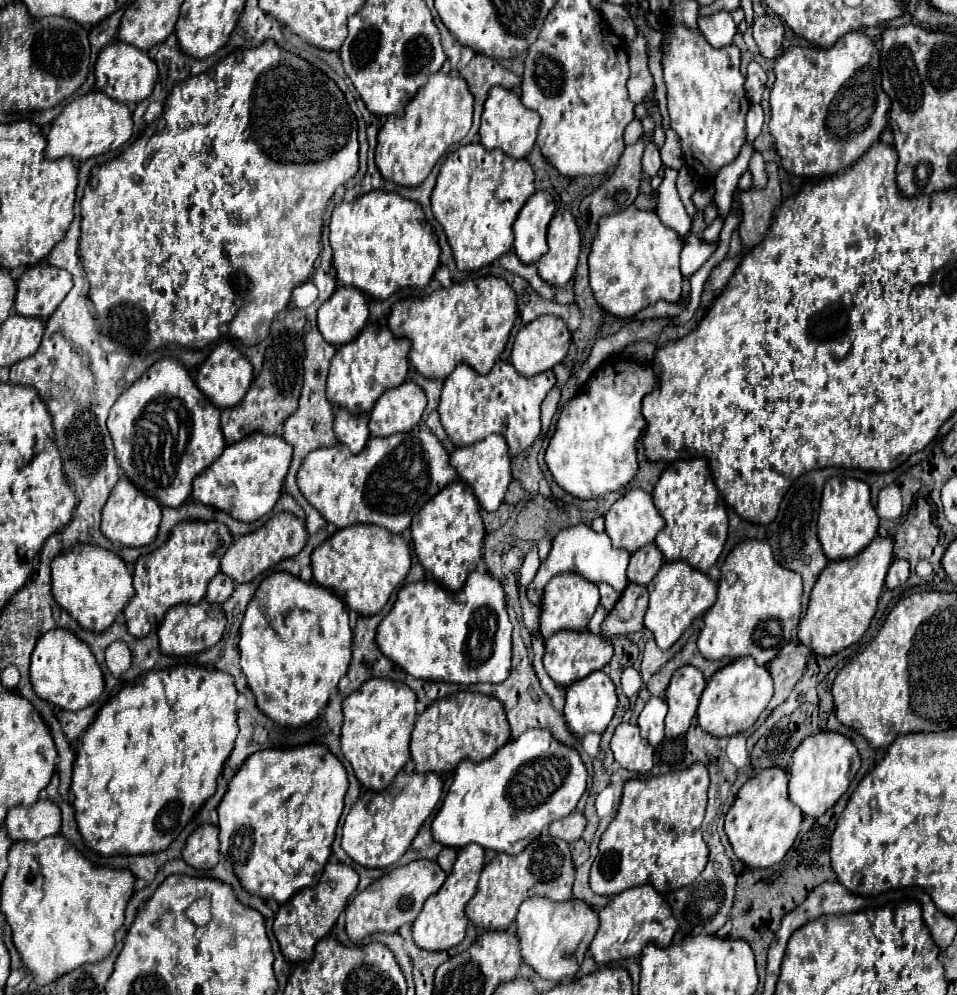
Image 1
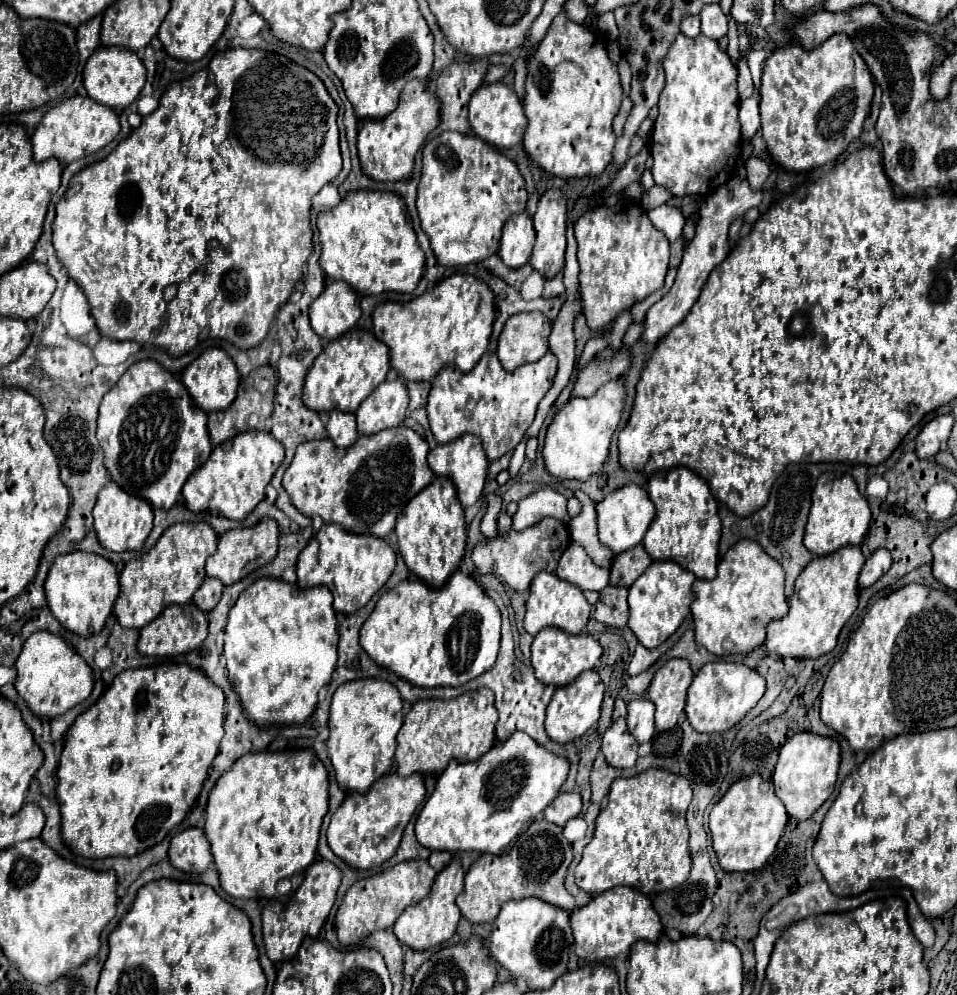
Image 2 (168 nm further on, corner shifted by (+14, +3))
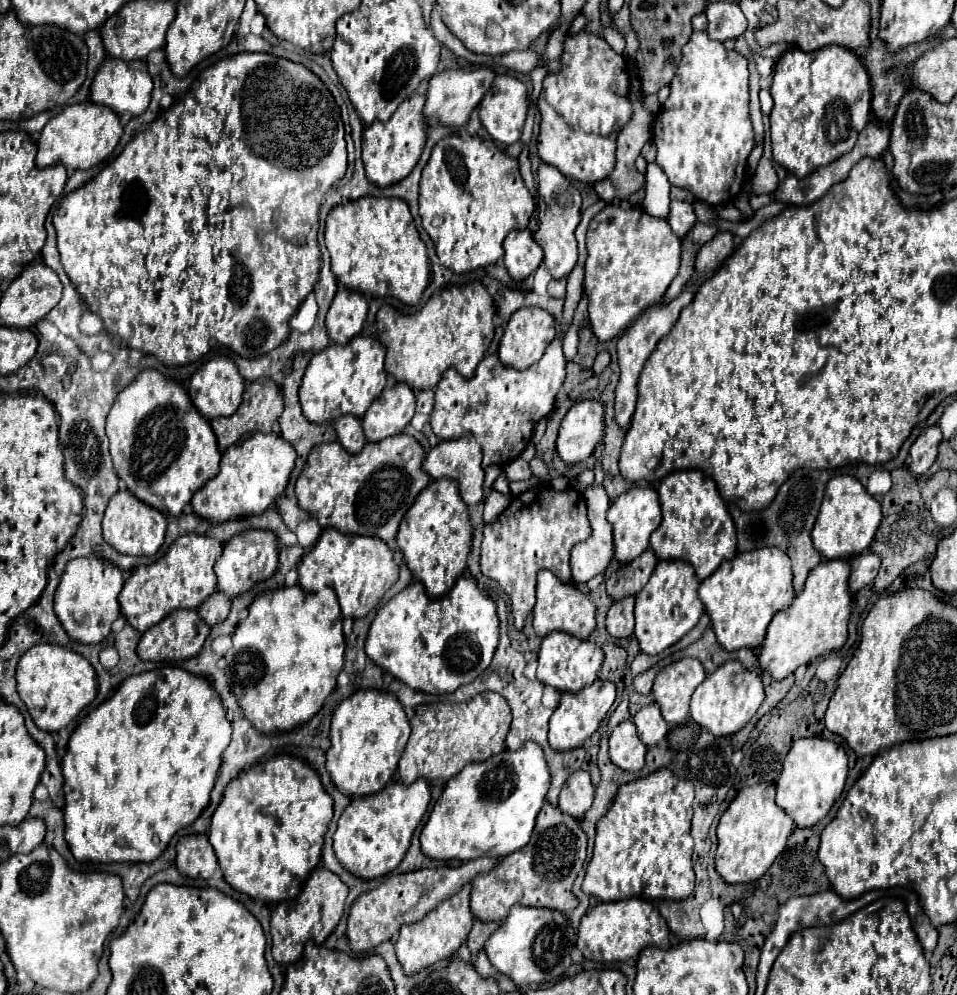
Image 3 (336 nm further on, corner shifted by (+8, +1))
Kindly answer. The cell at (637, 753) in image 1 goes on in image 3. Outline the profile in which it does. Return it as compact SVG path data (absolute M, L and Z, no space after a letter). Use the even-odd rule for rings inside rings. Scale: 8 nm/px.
M623 721L609 737L609 757L625 771L639 771L645 765L647 747L641 743L635 723Z

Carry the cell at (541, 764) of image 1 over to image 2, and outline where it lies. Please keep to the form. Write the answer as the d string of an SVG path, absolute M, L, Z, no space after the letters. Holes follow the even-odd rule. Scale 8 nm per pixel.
M517 731L505 743L495 743L473 763L451 761L439 777L433 795L419 811L415 837L431 851L479 851L503 855L515 839L543 813L567 779L569 761L549 753L529 735Z

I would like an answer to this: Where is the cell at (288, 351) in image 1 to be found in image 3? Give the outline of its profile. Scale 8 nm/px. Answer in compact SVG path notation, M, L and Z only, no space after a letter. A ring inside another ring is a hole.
M261 377L257 381L253 381L245 393L243 393L243 403L239 405L239 411L235 411L235 415L229 417L219 417L211 421L211 427L215 431L219 449L225 451L227 447L231 447L233 443L237 443L245 433L253 433L253 431L261 431L261 433L269 433L273 429L273 423L279 419L279 415L283 413L283 395L281 389L277 387L277 383L269 377Z

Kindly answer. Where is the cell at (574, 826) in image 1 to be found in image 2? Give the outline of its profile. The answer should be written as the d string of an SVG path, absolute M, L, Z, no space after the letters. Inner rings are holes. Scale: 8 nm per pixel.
M571 791L571 793L559 793L559 797L555 797L551 801L551 805L547 805L547 809L543 811L547 821L557 823L559 827L565 827L565 823L573 817L577 817L581 813L581 795L579 791Z

